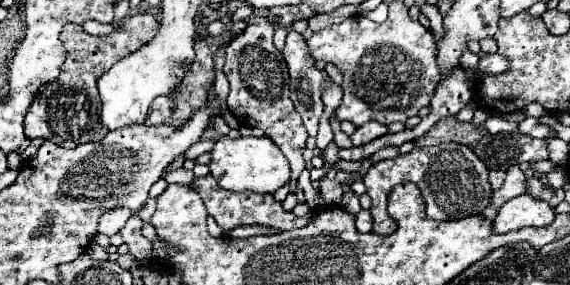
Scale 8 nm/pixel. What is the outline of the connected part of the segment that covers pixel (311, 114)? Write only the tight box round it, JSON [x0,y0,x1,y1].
[282,30,330,137]

